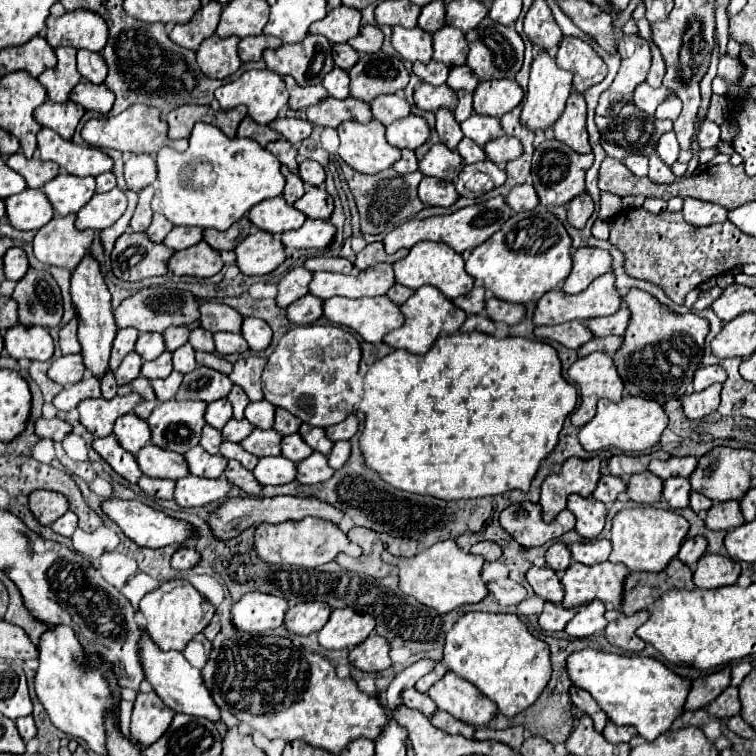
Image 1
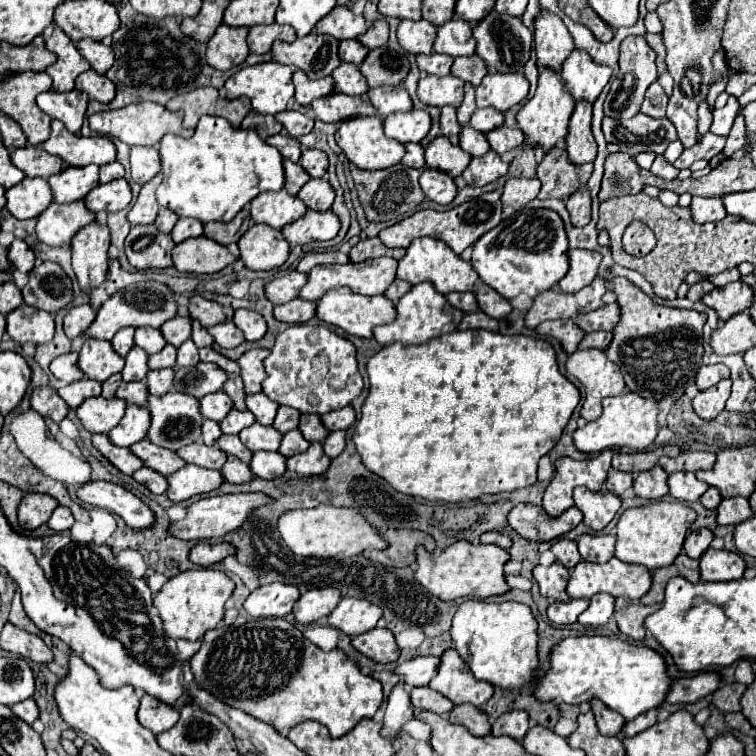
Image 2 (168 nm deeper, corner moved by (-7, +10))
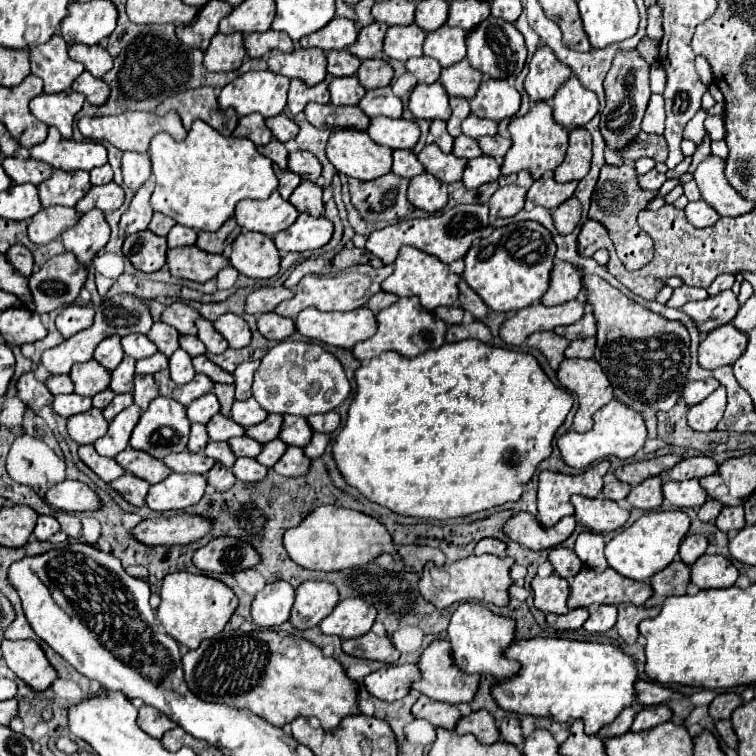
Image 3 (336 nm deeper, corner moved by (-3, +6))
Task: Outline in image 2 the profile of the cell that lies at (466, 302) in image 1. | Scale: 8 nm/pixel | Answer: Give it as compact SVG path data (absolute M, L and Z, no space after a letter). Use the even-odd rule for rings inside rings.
M454 292L454 294L448 294L446 300L454 306L454 308L462 308L464 312L476 312L478 306L476 306L476 296L472 292Z

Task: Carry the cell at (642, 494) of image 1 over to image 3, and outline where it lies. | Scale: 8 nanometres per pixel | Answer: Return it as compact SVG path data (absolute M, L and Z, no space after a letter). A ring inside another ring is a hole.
M660 476L644 480L640 486L634 486L628 494L628 502L640 510L656 510L662 504L662 480Z

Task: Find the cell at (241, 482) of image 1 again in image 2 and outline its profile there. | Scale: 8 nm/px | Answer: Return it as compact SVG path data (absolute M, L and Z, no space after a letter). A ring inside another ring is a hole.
M228 456L226 464L222 466L222 476L226 482L232 482L232 484L242 484L242 482L250 482L254 478L250 466L246 462L242 462L240 458L236 456Z

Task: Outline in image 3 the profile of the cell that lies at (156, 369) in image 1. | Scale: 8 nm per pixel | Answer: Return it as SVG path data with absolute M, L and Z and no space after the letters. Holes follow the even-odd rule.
M156 352L154 356L148 356L136 362L136 374L156 374L166 368L168 368L168 358L162 352Z

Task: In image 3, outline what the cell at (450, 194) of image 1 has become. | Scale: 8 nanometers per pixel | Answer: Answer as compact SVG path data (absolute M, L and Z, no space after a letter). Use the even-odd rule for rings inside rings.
M424 172L420 176L410 178L408 186L408 200L414 208L420 208L424 212L438 212L448 202L448 188L440 180L436 180L432 174Z

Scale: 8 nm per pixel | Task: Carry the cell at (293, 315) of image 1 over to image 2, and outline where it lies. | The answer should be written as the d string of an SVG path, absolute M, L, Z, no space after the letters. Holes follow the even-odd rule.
M294 298L288 304L280 304L274 308L274 316L282 322L304 324L316 316L316 302L308 302L302 298Z

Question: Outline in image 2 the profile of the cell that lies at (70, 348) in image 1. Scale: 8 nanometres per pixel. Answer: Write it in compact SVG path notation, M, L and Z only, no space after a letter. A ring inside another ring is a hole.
M90 304L70 308L68 314L64 316L64 332L66 332L66 336L70 340L80 338L86 332L86 328L94 322L94 318L96 318L96 312L92 310Z

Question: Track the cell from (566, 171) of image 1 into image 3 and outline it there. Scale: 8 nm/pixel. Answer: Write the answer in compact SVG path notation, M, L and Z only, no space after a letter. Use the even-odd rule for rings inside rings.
M540 178L530 186L530 190L526 194L524 210L532 210L534 206L544 206L548 210L554 210L572 196L576 186L578 186L578 182L558 184L554 178Z

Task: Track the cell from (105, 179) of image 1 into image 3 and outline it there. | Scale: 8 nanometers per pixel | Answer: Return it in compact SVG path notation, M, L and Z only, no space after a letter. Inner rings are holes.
M104 164L104 166L100 166L100 168L94 168L94 170L90 170L90 182L92 184L108 184L108 182L112 182L112 168L110 168L110 164Z

